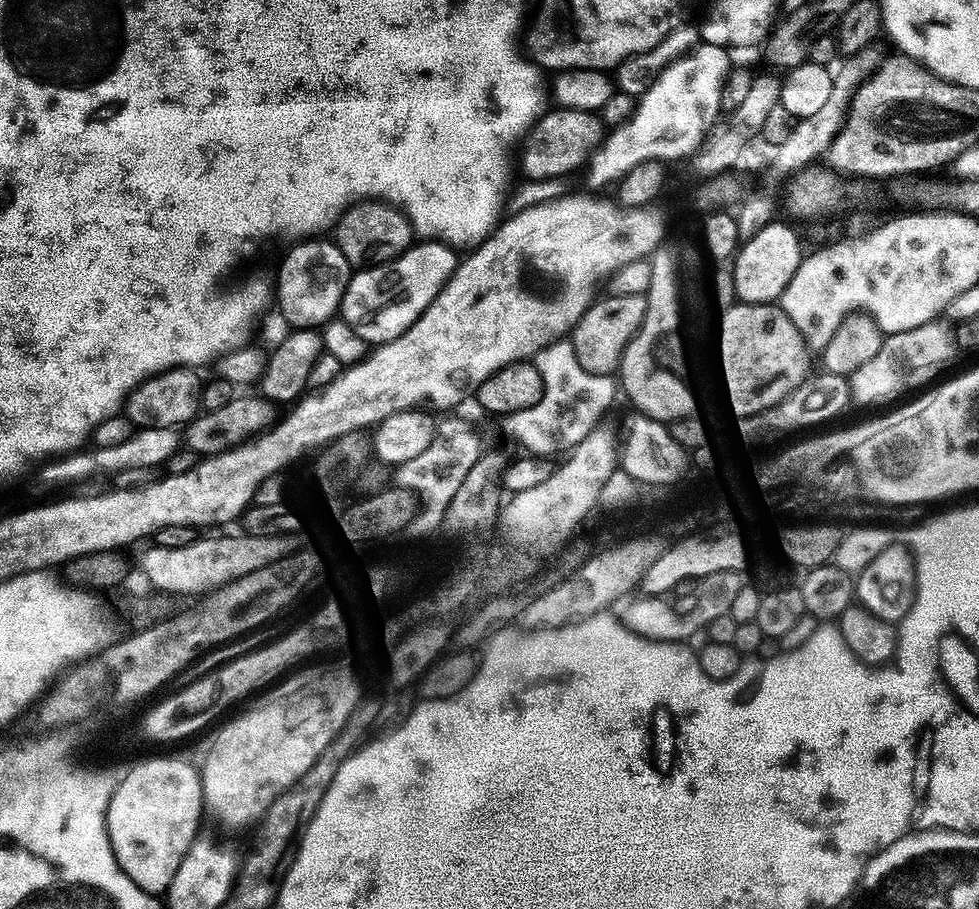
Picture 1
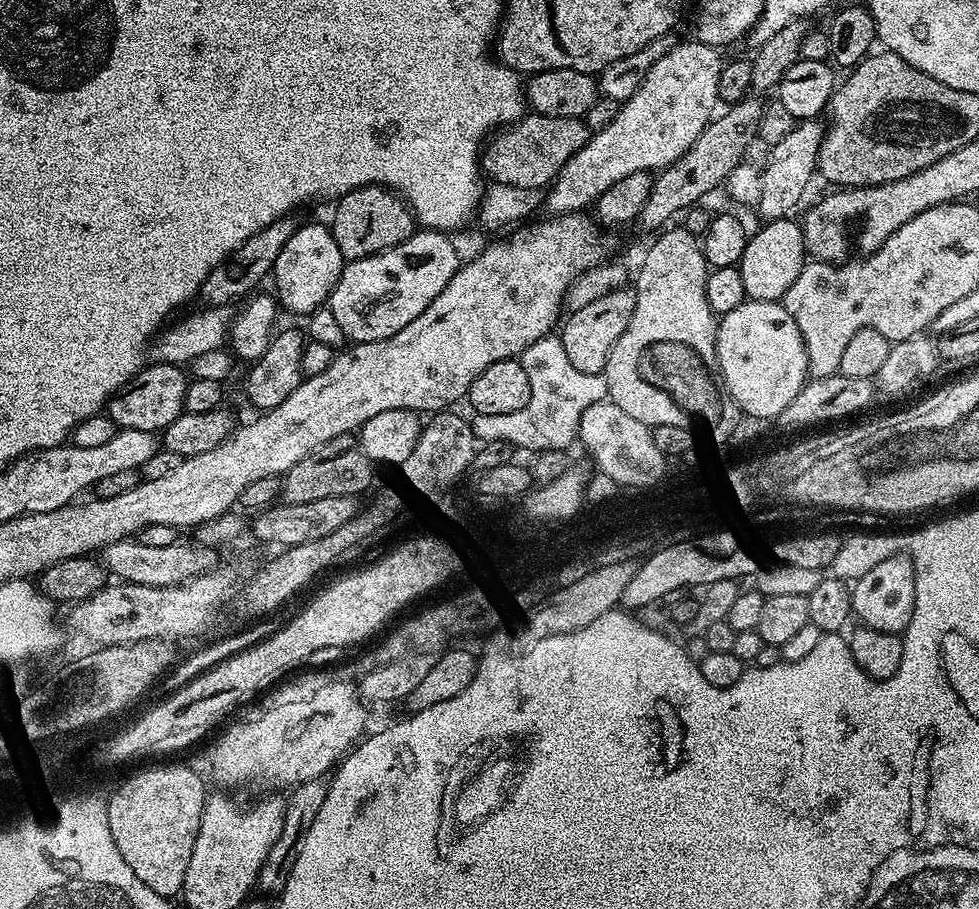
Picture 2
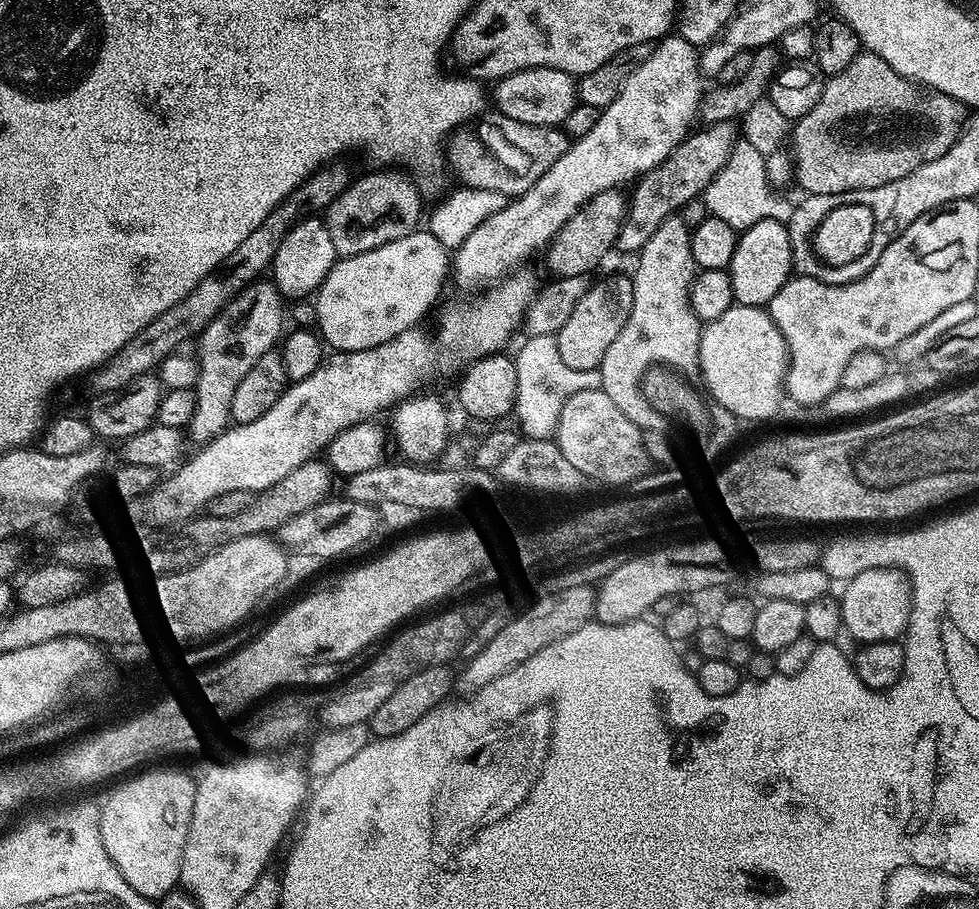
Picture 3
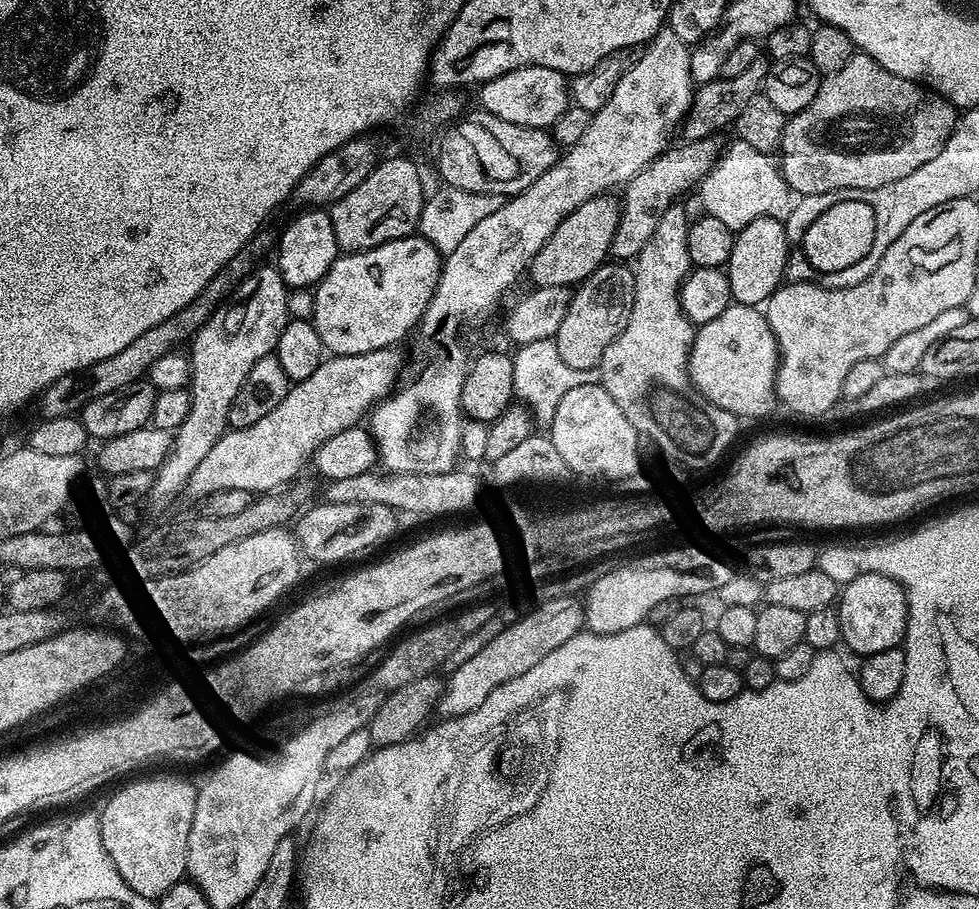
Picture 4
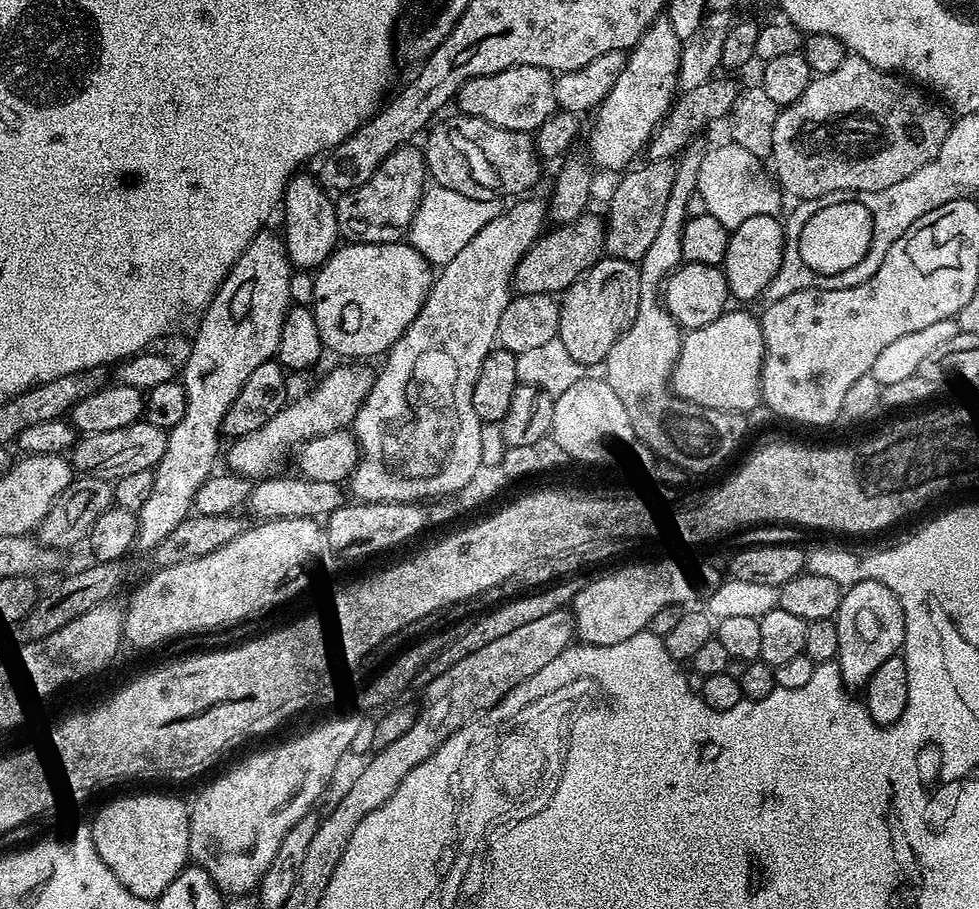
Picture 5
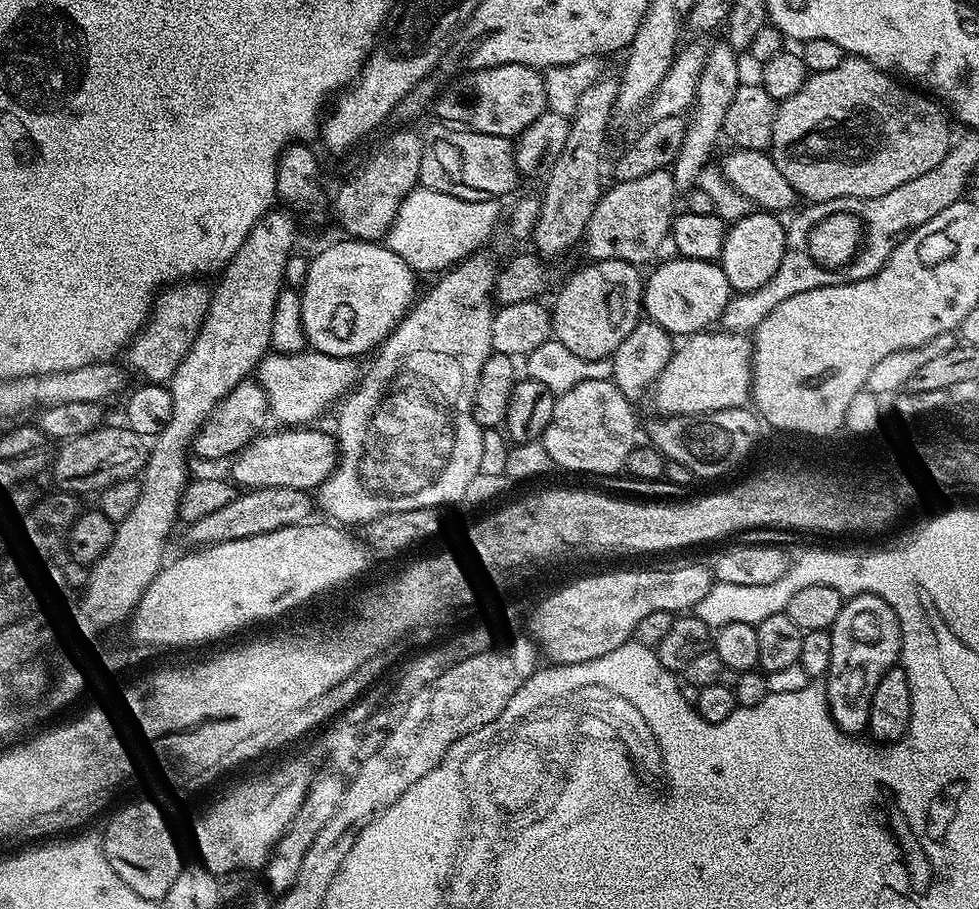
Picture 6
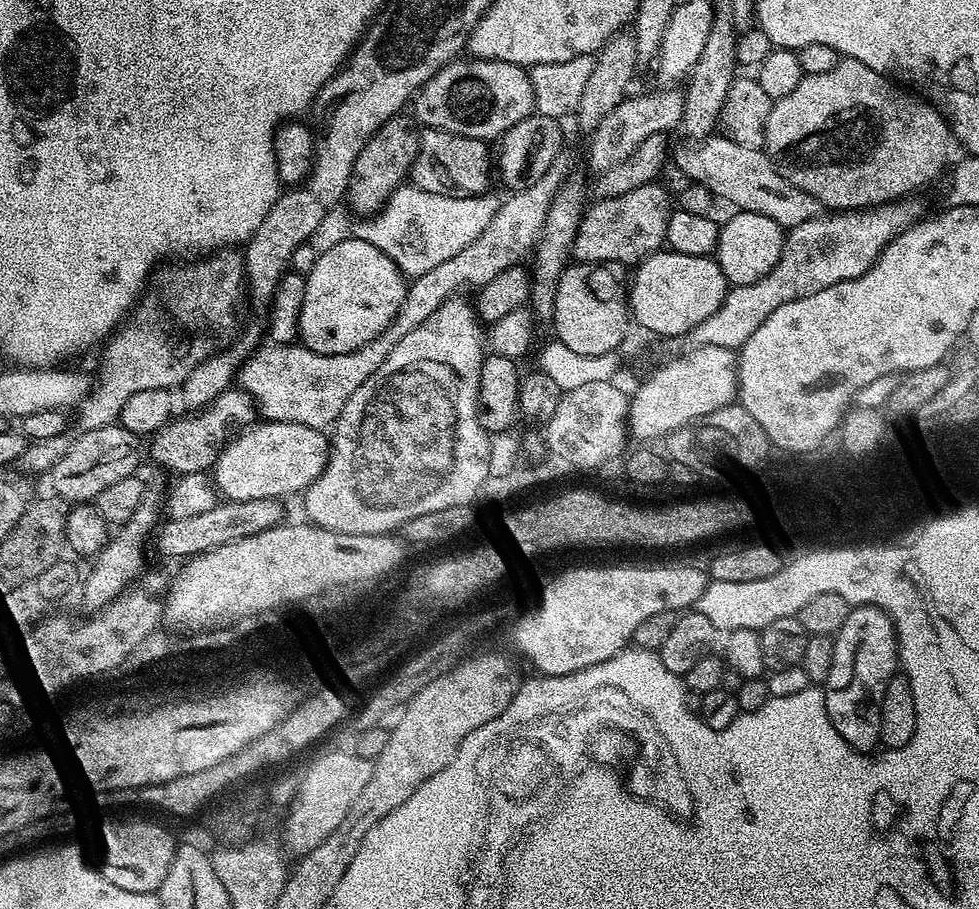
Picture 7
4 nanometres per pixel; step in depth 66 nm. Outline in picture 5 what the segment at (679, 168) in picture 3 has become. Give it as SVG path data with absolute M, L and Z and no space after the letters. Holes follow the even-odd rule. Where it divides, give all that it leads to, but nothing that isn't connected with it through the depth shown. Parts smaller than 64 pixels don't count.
M648 160L641 168L625 171L608 200L608 216L604 225L604 250L611 259L638 262L658 235L662 210L670 198L676 165L672 160Z

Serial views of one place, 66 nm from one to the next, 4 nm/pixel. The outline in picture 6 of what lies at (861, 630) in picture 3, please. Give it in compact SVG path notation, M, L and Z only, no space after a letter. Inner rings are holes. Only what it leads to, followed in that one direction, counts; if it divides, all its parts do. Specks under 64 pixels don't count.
M867 592L861 596L849 596L844 601L838 618L832 623L832 645L830 646L830 666L826 673L826 691L828 693L828 708L832 712L832 721L849 734L860 734L868 728L870 706L874 692L878 690L878 682L890 669L897 667L901 659L900 650L900 619L885 600Z

